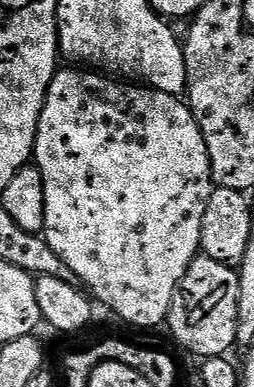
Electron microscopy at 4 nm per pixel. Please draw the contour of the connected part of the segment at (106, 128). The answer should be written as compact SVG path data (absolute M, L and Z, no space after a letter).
M65 66L56 72L53 80L49 84L49 89L45 95L45 105L41 111L39 118L39 126L37 127L37 137L35 138L35 146L33 148L32 159L35 161L37 168L43 174L43 198L45 199L45 241L51 246L51 250L55 250L55 254L59 254L59 258L67 266L71 266L71 270L75 270L75 274L80 278L82 285L91 293L92 299L98 305L106 304L115 315L121 320L126 320L129 324L134 324L137 328L153 328L156 324L164 325L169 318L169 308L173 305L173 295L179 286L179 282L183 278L183 274L187 274L187 270L191 266L191 262L201 252L201 231L203 230L203 214L207 210L207 202L211 198L214 190L213 175L211 174L211 162L207 154L207 142L203 142L203 134L199 130L199 126L195 122L193 112L189 109L188 103L184 99L172 96L171 94L163 94L159 90L148 86L142 86L136 82L122 82L117 78L110 78L108 75L102 74L97 70L82 70L77 66Z

